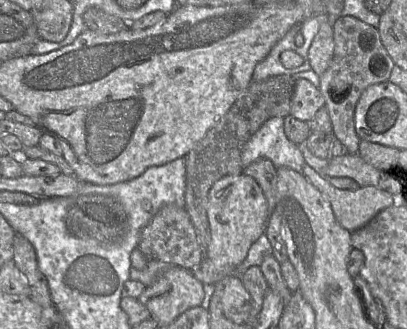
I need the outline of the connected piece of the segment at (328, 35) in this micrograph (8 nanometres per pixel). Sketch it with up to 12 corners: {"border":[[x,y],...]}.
{"border":[[331,21],[321,23],[308,51],[318,76],[331,63],[334,38]]}

